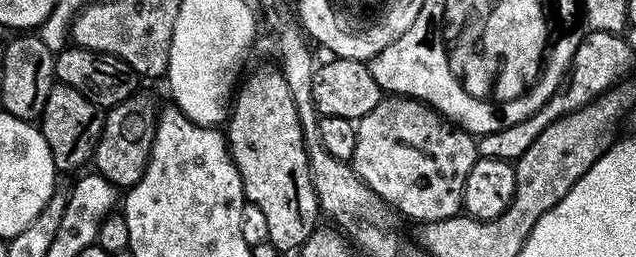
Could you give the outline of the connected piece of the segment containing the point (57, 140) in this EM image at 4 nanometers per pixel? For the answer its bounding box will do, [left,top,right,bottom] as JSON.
[40,83,103,174]

